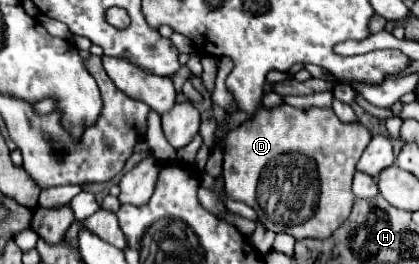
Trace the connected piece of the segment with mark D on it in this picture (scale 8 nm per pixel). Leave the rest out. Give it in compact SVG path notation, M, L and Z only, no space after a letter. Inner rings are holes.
M288 104L268 110L262 106L258 114L240 128L226 134L224 148L224 190L232 200L240 200L256 210L258 220L272 232L284 232L296 240L332 236L336 228L352 212L356 196L352 194L352 176L356 172L356 160L370 142L370 132L362 124L344 124L332 112L332 108L308 108L298 110Z

